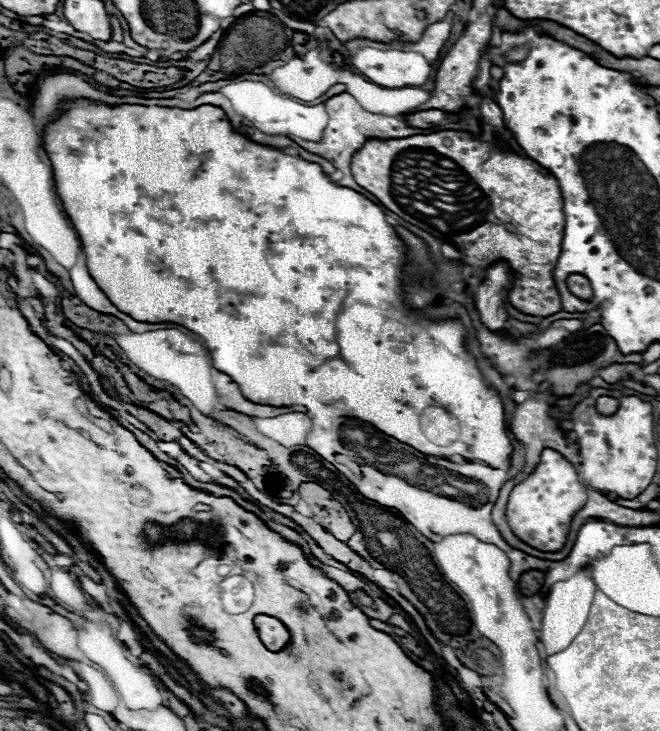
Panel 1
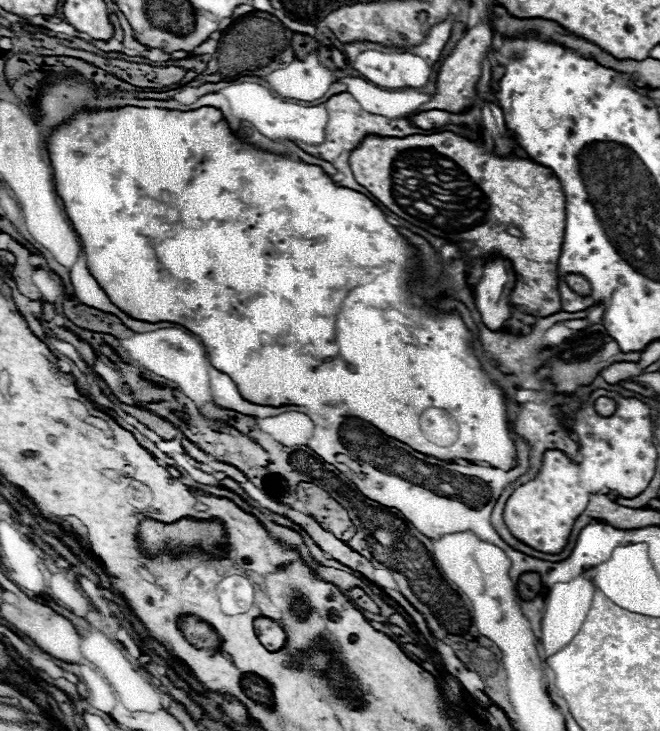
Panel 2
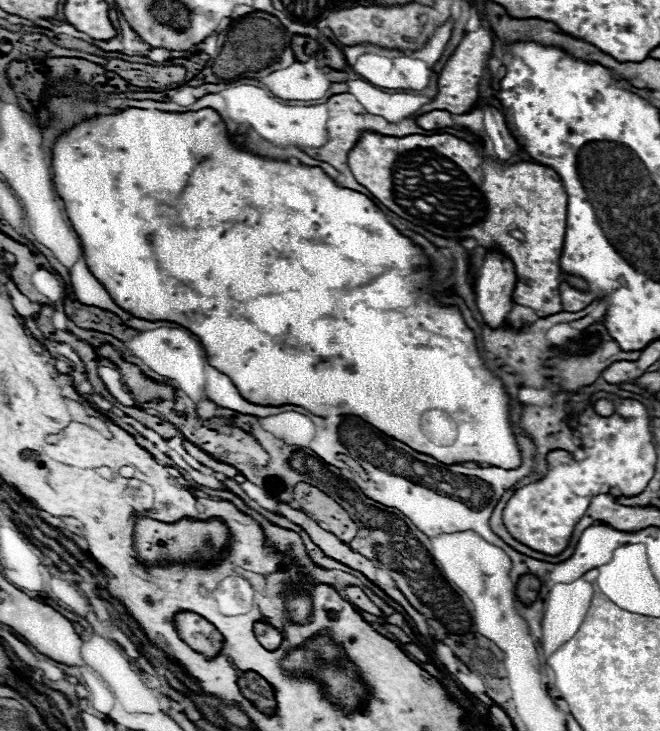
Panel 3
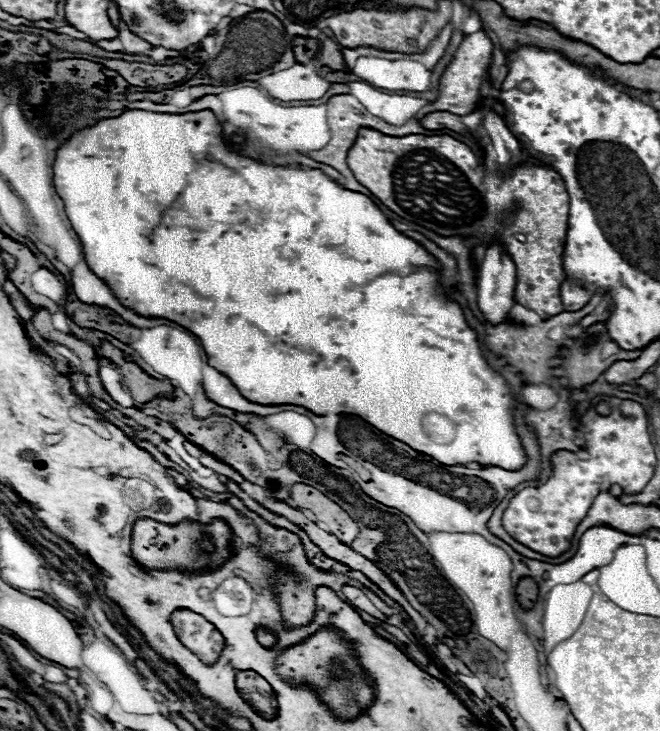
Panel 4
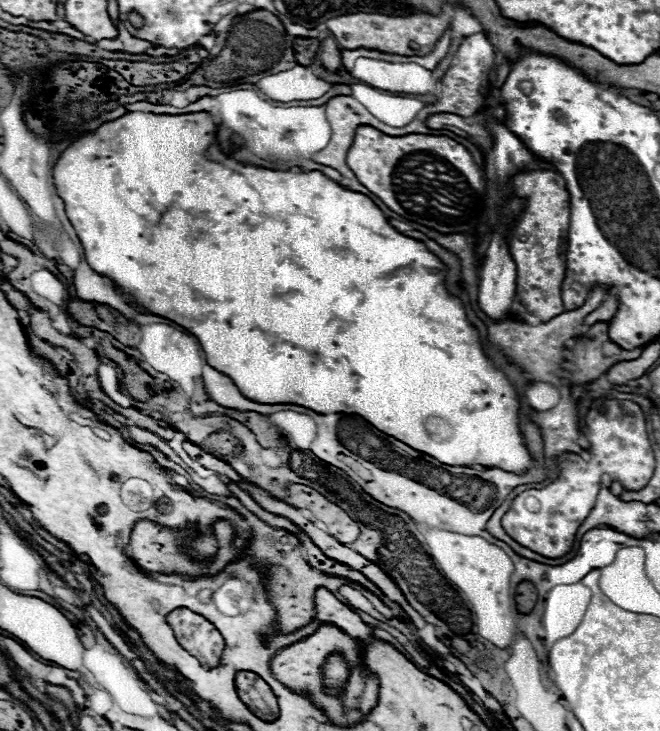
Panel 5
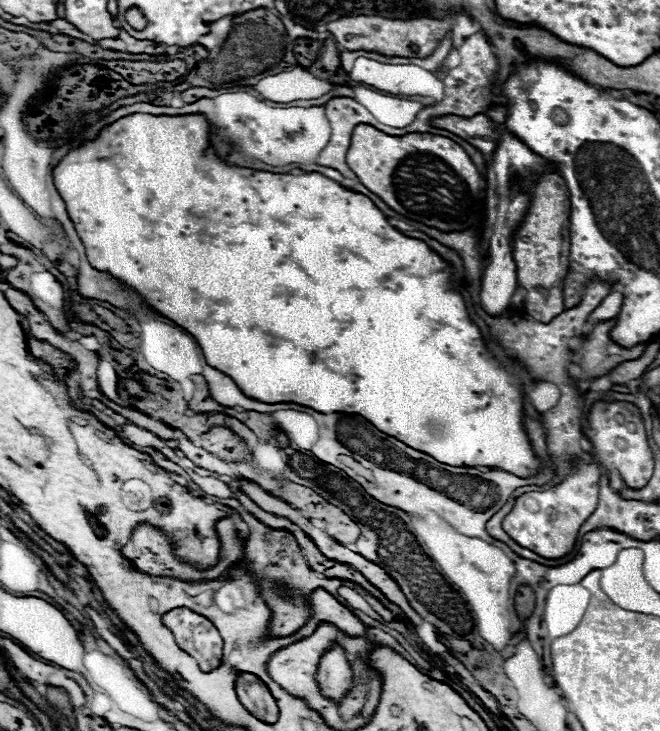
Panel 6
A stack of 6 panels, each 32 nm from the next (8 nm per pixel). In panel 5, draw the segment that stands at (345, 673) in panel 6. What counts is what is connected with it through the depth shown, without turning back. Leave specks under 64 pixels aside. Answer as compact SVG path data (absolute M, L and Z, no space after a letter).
M334 654L328 658L326 666L324 666L324 680L328 686L342 686L346 680L348 680L348 668L346 668L346 662Z

